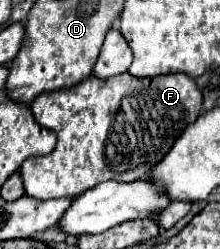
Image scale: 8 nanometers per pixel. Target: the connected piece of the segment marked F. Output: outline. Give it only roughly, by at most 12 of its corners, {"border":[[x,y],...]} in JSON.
{"border":[[89,76],[31,102],[57,134],[25,194],[149,176],[203,108],[189,76]]}

